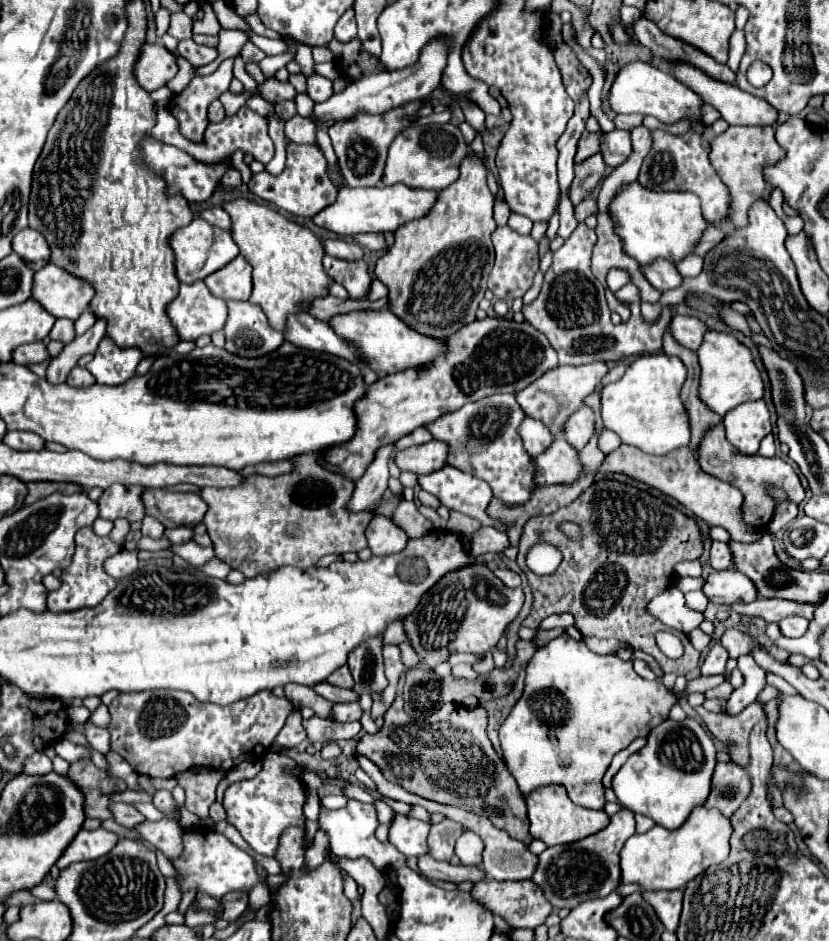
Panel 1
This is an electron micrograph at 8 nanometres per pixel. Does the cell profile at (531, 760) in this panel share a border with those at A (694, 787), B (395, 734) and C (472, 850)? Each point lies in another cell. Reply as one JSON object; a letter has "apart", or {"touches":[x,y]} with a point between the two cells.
{"A":{"touches":[655,726]},"B":{"touches":[513,777]},"C":"apart"}

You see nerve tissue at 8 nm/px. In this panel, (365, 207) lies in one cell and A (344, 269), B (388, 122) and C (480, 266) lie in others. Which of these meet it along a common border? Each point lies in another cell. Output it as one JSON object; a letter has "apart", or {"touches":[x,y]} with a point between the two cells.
{"A":"apart","B":{"touches":[361,186]},"C":{"touches":[420,217]}}

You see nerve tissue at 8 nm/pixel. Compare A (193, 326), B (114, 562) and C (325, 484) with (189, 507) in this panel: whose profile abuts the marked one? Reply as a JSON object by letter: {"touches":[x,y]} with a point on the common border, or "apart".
{"A":"apart","B":"apart","C":{"touches":[207,505]}}

